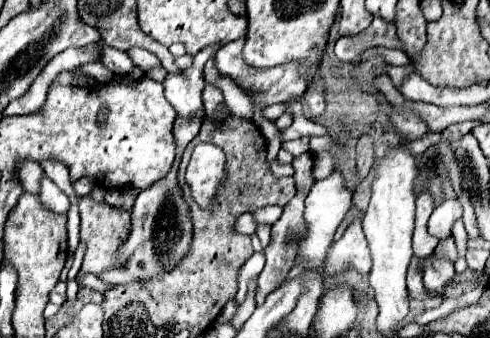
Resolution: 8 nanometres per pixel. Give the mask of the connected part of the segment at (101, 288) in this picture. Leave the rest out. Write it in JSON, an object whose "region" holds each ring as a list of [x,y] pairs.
{"region":[[[85,274],[85,276],[81,278],[81,284],[97,292],[104,292],[114,287],[114,285],[101,281],[95,274]]]}

